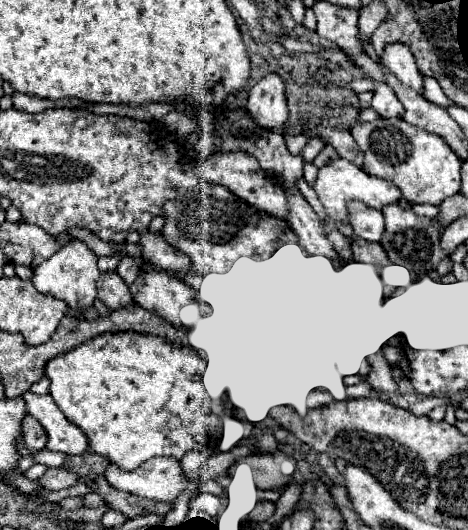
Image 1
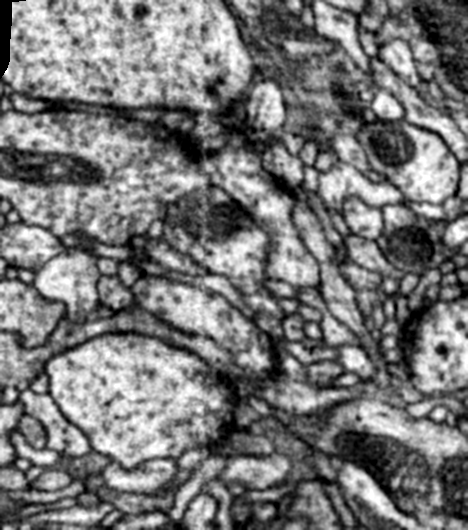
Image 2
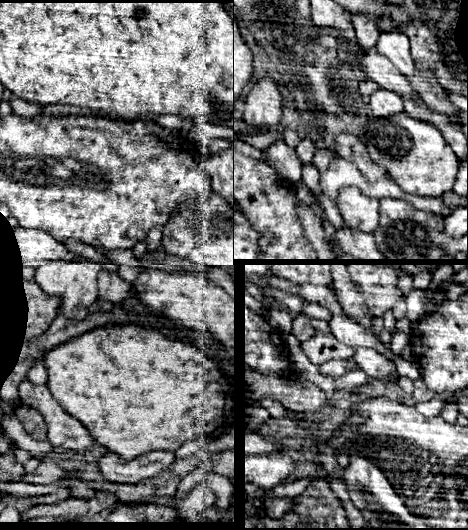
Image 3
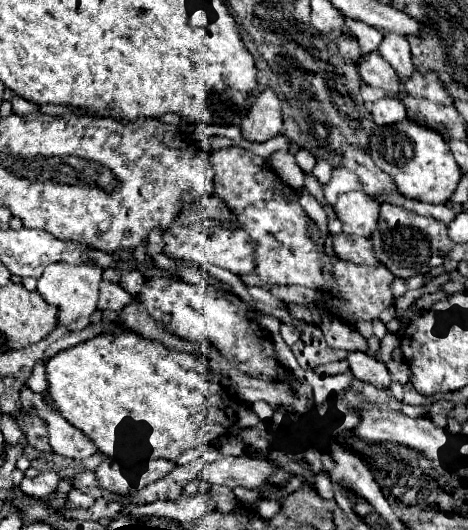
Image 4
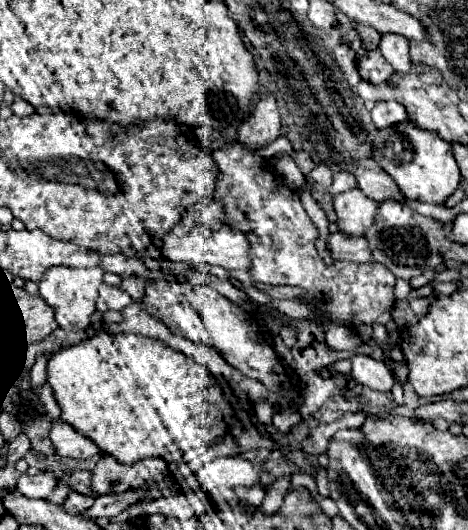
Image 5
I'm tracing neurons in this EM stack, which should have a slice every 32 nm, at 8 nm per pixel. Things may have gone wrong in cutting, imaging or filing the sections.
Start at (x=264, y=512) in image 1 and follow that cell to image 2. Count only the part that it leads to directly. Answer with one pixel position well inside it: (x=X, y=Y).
(x=262, y=511)

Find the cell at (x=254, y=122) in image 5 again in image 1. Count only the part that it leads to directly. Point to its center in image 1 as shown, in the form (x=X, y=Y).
(x=267, y=104)

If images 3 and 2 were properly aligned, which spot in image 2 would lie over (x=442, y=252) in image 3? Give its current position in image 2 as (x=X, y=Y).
(x=444, y=258)

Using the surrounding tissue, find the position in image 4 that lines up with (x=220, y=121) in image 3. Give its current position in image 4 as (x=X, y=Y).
(x=221, y=119)

